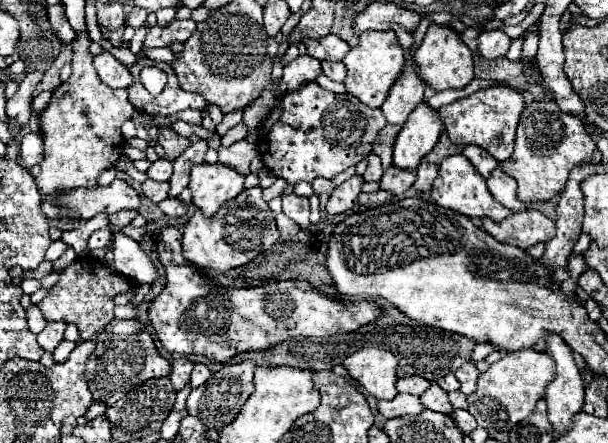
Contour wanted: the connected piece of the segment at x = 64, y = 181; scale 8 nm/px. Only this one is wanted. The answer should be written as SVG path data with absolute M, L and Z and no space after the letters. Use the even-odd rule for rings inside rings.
M78 35L72 41L72 47L72 75L52 93L50 105L40 115L40 135L44 139L46 155L40 163L36 187L44 197L56 195L62 189L96 187L96 177L122 157L124 137L120 127L134 113L126 89L110 89L100 83L92 65L92 53L88 51L90 37Z

